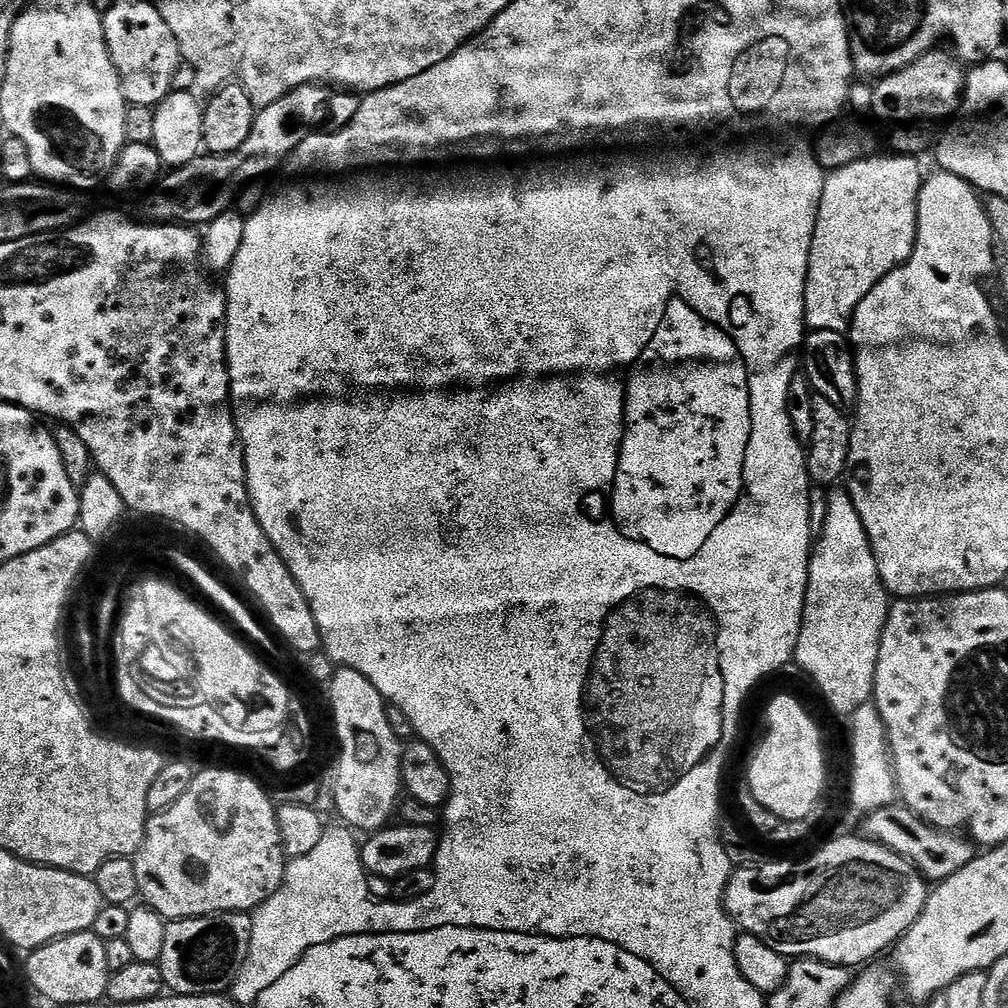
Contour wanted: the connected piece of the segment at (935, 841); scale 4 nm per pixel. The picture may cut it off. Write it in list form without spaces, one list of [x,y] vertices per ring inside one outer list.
[[[903,806],[879,808],[876,812],[867,813],[863,817],[862,835],[866,840],[886,846],[902,858],[906,858],[920,871],[921,876],[929,882],[948,880],[962,866],[976,859],[978,848],[967,835],[956,830],[941,830],[921,820],[912,811]]]

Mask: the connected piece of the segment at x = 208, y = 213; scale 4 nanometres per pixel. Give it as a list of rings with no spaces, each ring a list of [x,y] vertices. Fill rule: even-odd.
[[[322,84],[298,86],[298,90],[282,94],[278,102],[270,102],[270,106],[257,111],[250,138],[246,138],[238,150],[226,154],[201,154],[180,168],[161,175],[155,187],[147,193],[144,212],[148,216],[145,217],[158,224],[189,226],[207,226],[217,220],[237,203],[240,193],[249,184],[274,171],[283,160],[285,163],[298,145],[321,127],[319,124],[328,108],[328,92],[329,89]]]

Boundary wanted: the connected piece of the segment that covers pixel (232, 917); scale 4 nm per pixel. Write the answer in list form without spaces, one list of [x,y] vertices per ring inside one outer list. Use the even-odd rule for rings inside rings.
[[[215,912],[213,916],[171,921],[158,961],[165,989],[177,996],[218,996],[227,993],[246,962],[251,937],[252,916],[247,912]]]

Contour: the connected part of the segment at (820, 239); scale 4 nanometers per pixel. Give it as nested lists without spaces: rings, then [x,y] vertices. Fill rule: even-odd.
[[[873,154],[871,156],[864,156],[861,160],[855,160],[850,162],[846,166],[841,168],[831,169],[824,177],[824,189],[822,190],[822,202],[818,206],[818,222],[814,226],[814,238],[812,239],[812,245],[810,246],[810,262],[808,263],[808,273],[806,274],[806,294],[804,295],[804,323],[813,332],[818,330],[834,330],[835,332],[847,333],[852,327],[852,319],[854,314],[858,310],[858,306],[862,302],[862,298],[866,298],[866,294],[870,294],[870,290],[874,290],[874,286],[878,286],[878,282],[882,282],[882,278],[886,278],[895,268],[901,268],[912,256],[912,251],[916,249],[916,223],[918,222],[918,198],[920,197],[920,186],[924,183],[926,176],[925,173],[920,173],[920,164],[915,155],[912,154],[891,154],[892,156],[879,156],[879,154]]]

